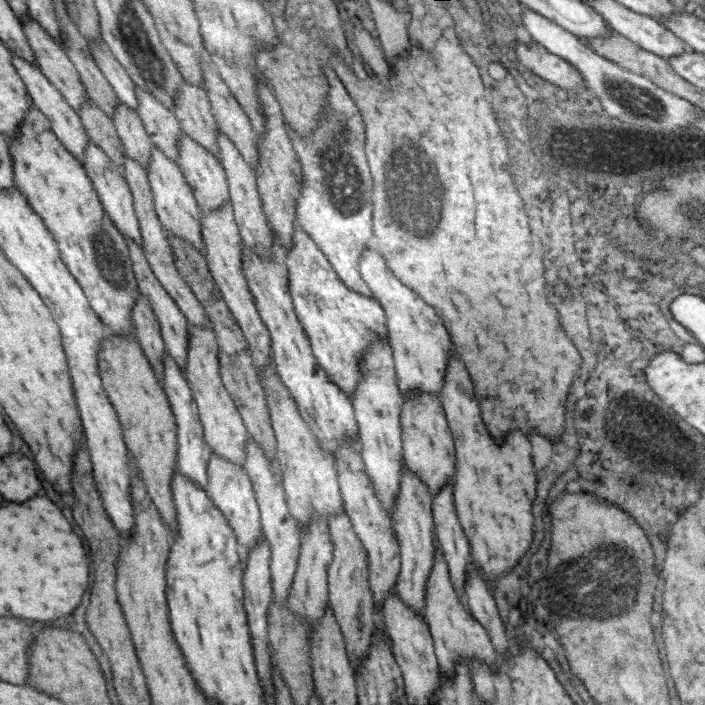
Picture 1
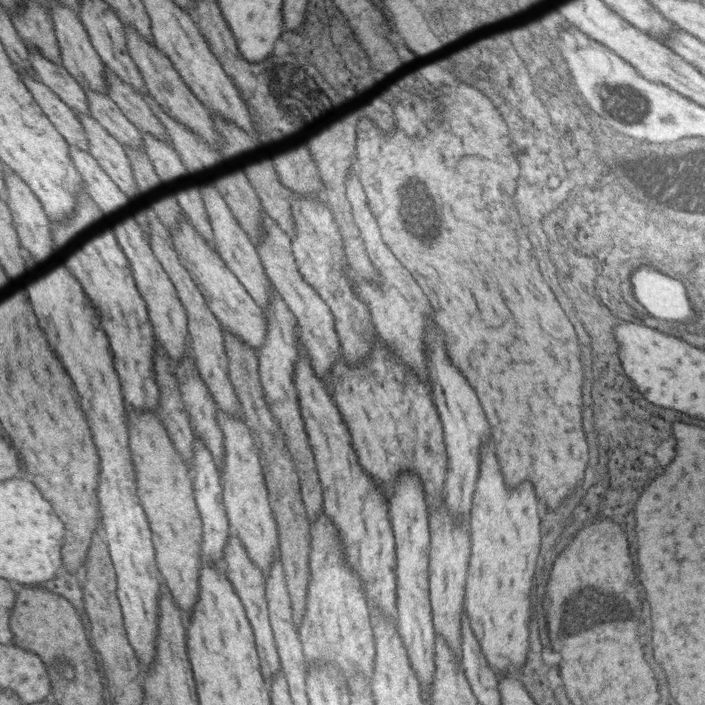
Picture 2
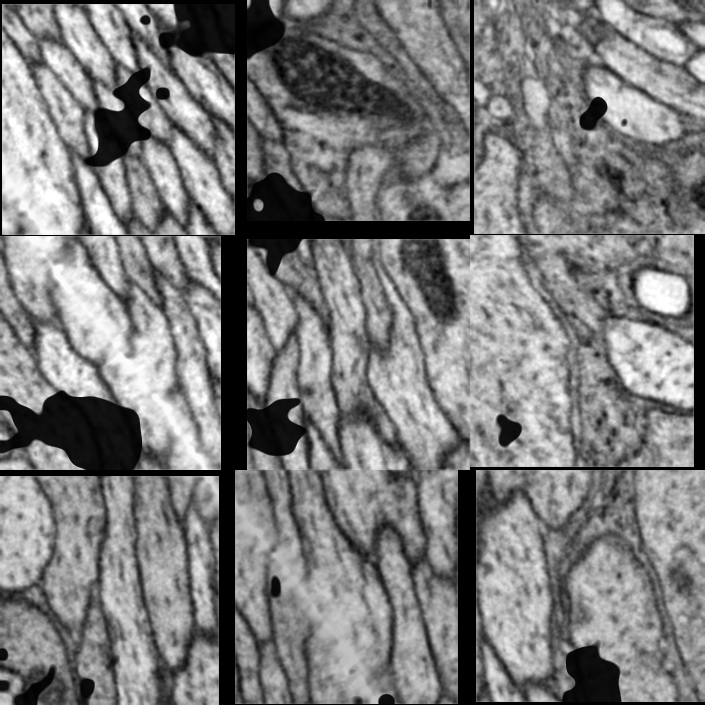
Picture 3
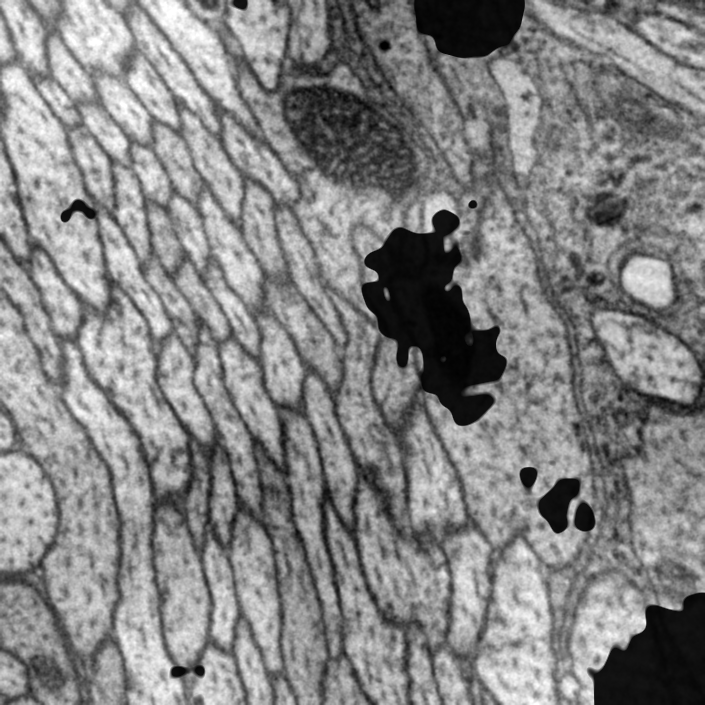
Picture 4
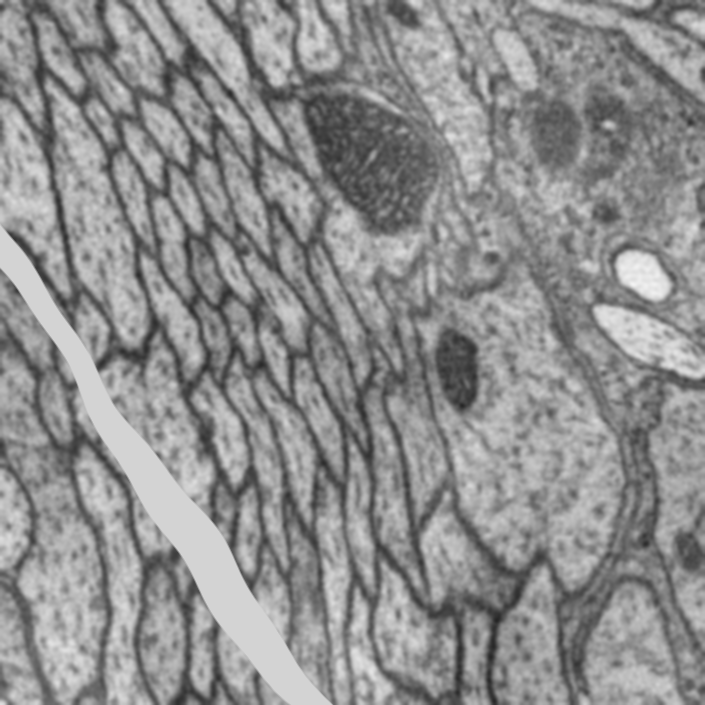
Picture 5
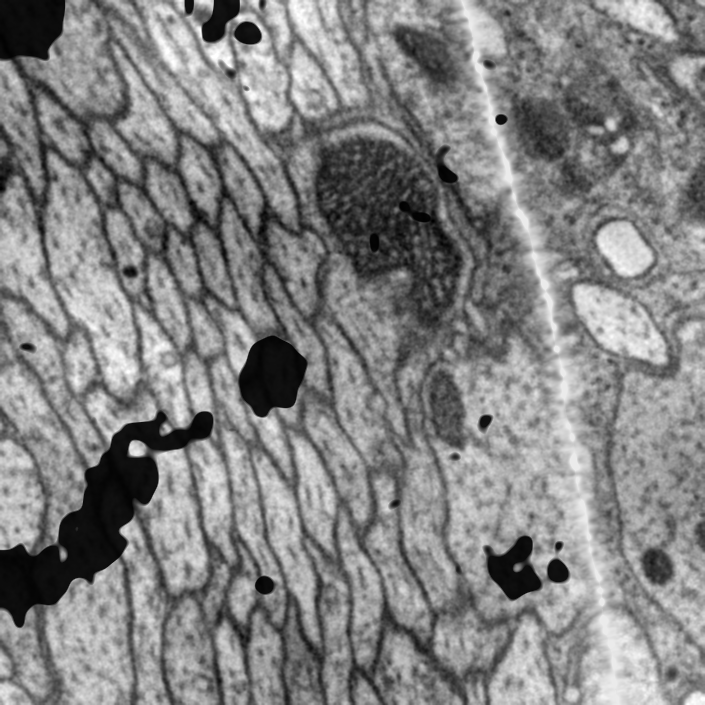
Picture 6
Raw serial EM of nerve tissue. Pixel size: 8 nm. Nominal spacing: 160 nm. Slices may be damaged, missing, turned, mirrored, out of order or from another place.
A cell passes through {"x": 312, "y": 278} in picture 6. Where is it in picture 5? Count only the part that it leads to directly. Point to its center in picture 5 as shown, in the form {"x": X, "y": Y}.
{"x": 281, "y": 185}

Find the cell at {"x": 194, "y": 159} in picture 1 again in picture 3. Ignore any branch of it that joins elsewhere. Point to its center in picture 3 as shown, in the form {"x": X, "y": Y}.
{"x": 276, "y": 306}

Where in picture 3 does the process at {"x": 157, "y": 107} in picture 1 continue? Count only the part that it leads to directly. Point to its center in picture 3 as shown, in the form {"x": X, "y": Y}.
{"x": 194, "y": 252}

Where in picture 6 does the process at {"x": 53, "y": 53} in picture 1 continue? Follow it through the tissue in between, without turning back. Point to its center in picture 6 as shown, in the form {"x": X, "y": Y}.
{"x": 169, "y": 309}

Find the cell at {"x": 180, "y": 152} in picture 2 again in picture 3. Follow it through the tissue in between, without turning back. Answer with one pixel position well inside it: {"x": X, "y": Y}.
{"x": 198, "y": 173}

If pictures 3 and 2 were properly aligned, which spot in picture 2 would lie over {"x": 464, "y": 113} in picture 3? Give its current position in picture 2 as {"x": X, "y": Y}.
{"x": 425, "y": 101}

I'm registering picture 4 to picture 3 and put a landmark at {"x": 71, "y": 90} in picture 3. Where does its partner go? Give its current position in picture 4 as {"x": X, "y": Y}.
{"x": 84, "y": 114}

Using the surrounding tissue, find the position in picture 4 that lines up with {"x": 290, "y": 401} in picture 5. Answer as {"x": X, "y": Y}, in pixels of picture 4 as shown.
{"x": 266, "y": 414}

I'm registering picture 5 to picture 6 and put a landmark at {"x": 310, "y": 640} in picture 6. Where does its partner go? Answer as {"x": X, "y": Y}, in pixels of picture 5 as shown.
{"x": 313, "y": 632}

